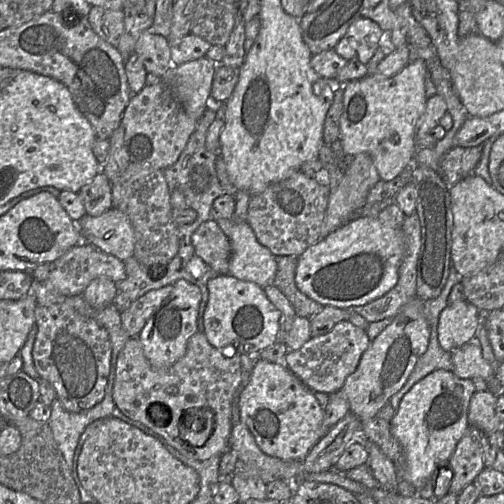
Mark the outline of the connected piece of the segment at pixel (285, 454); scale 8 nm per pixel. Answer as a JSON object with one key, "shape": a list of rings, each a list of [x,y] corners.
{"shape":[[[256,358],[249,383],[239,397],[240,421],[252,433],[263,453],[281,460],[303,460],[312,447],[325,436],[322,425],[324,410],[313,392],[298,379],[284,363]]]}

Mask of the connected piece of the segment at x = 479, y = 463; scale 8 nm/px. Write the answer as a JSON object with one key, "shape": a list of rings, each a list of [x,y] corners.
{"shape":[[[467,426],[448,460],[453,472],[449,493],[459,495],[466,485],[475,480],[485,468],[484,454],[489,446],[485,433],[474,426]]]}

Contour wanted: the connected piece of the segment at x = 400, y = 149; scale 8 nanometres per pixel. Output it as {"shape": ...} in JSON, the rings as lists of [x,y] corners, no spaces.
{"shape":[[[423,59],[409,61],[398,73],[384,76],[370,73],[343,84],[343,110],[339,141],[346,156],[366,153],[371,156],[380,178],[395,179],[408,165],[413,165],[417,151],[414,128],[426,108],[425,79],[428,74]]]}

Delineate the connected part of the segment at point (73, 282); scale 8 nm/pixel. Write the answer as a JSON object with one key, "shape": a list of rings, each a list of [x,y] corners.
{"shape":[[[81,241],[51,262],[51,270],[44,284],[61,295],[81,296],[89,283],[100,276],[108,277],[113,282],[124,280],[126,278],[124,261],[101,251],[90,243]]]}

